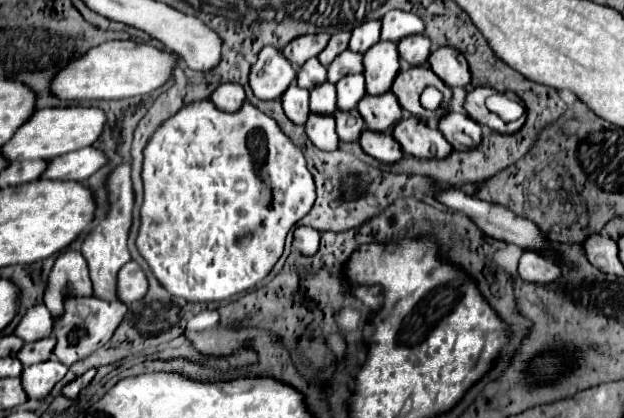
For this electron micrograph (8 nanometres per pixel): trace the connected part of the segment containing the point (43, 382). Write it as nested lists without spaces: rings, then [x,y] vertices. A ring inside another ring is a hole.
[[[49,359],[45,363],[37,363],[33,367],[23,369],[21,379],[23,379],[23,387],[31,399],[43,399],[49,395],[53,385],[59,379],[63,379],[65,373],[67,373],[67,367],[63,363]]]

